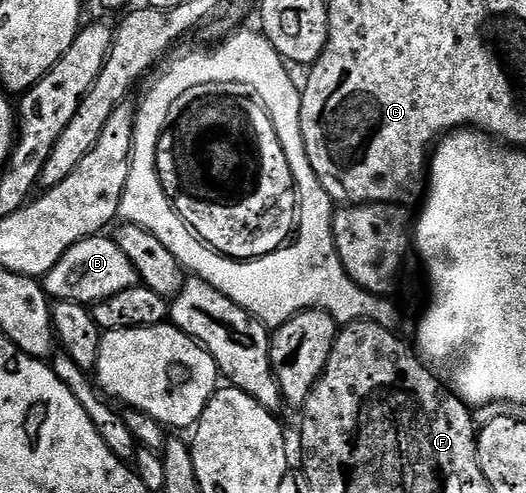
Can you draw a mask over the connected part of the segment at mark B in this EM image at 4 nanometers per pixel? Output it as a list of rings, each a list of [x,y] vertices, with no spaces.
[[[98,235],[88,237],[75,247],[71,247],[55,263],[55,267],[43,278],[45,292],[50,298],[58,301],[74,301],[86,307],[93,307],[96,301],[107,303],[119,291],[127,291],[132,285],[138,284],[139,278],[131,259],[121,248],[117,246],[116,240],[109,235]]]

